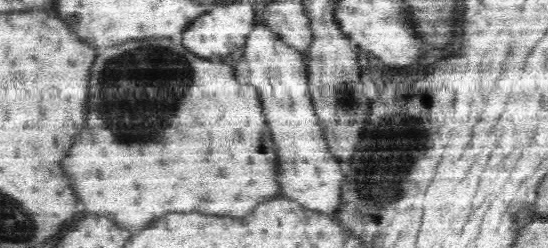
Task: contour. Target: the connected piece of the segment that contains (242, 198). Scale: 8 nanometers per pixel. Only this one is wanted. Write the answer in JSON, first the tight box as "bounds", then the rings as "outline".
{"bounds":[63,37,282,229],"outline":[[[153,37],[153,39],[137,39],[137,41],[125,41],[113,47],[107,47],[101,51],[93,63],[91,69],[91,83],[89,83],[89,117],[85,123],[85,131],[77,135],[75,145],[65,159],[63,167],[75,177],[77,183],[77,195],[81,195],[81,201],[87,205],[89,213],[107,215],[111,219],[117,219],[119,225],[127,229],[145,229],[151,221],[157,217],[169,213],[169,211],[201,211],[211,215],[231,215],[231,217],[243,217],[251,213],[259,203],[265,199],[271,199],[273,195],[282,193],[282,187],[277,181],[279,177],[279,155],[277,147],[271,137],[271,129],[265,121],[264,111],[261,109],[260,91],[253,85],[241,85],[235,79],[233,67],[227,63],[211,63],[205,57],[193,55],[187,47],[181,43],[173,43],[169,37]]]}

